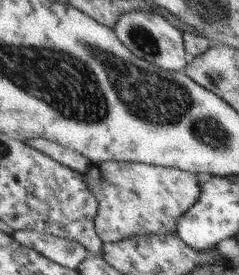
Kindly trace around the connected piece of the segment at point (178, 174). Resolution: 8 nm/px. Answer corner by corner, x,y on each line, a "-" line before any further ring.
111,161
91,165
84,175
99,200
95,231
103,243
122,242
136,234
177,235
178,221
196,206
202,195
202,177
178,168

